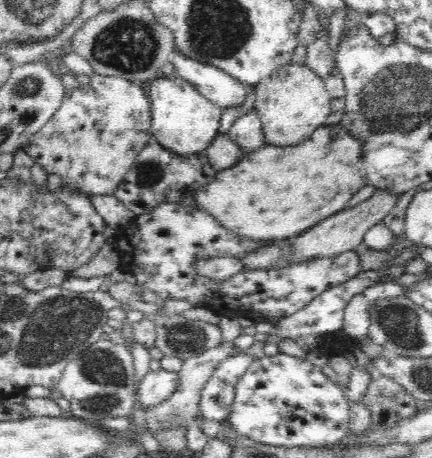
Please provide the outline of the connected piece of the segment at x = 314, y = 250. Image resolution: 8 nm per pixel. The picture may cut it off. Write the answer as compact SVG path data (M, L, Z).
M376 189L373 196L357 204L356 206L341 210L334 213L332 216L325 218L296 236L284 239L282 241L274 241L266 244L250 252L246 257L243 257L241 262L245 268L254 269L268 269L274 270L278 268L286 268L286 266L294 266L300 264L302 261L318 260L318 258L326 258L328 256L340 256L349 250L355 250L357 246L364 240L364 235L375 224L386 218L387 214L398 202L398 195Z

